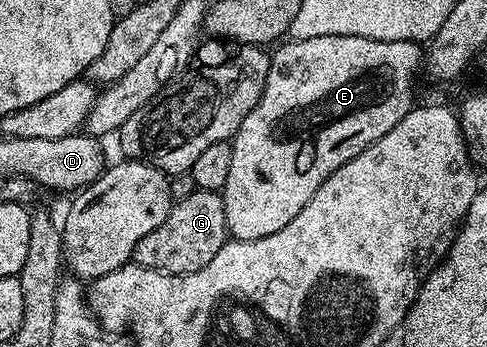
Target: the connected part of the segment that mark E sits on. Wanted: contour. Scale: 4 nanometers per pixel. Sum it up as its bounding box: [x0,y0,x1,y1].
[222,35,422,241]

